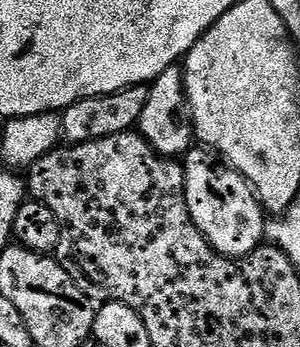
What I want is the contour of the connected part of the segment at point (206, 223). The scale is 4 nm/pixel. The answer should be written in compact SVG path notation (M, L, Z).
M207 148L188 150L183 171L187 211L209 245L216 252L235 259L257 249L265 238L265 211L255 187L230 166L217 160L216 155Z

